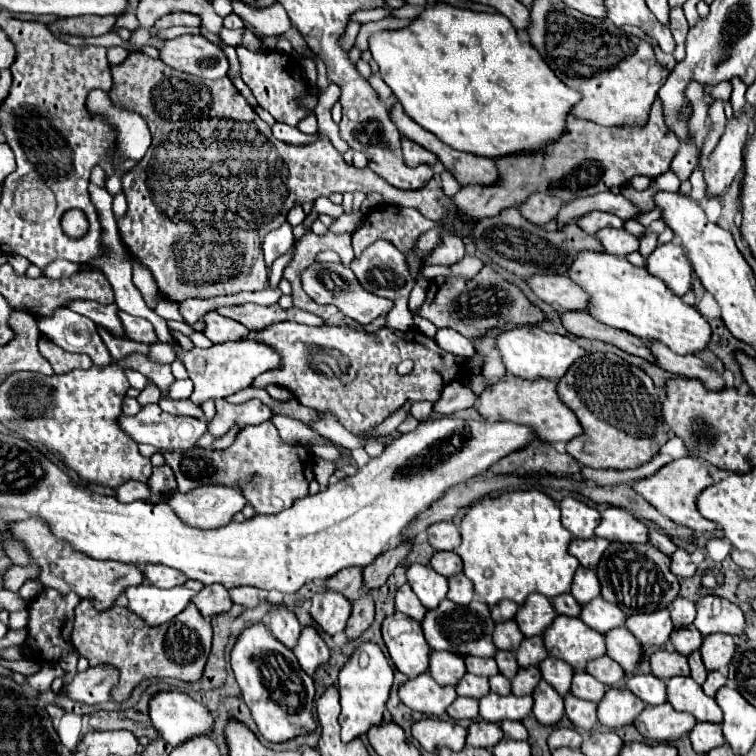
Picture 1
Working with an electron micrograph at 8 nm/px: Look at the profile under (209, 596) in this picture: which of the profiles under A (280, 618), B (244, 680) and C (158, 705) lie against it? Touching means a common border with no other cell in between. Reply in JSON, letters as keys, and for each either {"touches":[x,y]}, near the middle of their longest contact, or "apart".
{"A":"apart","B":"apart","C":"apart"}

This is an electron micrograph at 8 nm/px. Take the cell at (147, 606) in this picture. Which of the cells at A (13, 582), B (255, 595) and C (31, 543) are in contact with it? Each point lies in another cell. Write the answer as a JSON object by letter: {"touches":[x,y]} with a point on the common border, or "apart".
{"A":"apart","B":"apart","C":{"touches":[131,585]}}

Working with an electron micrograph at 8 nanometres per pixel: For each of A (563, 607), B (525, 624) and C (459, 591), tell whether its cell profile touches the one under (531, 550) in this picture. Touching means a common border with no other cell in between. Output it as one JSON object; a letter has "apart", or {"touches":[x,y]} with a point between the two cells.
{"A":{"touches":[560,594]},"B":{"touches":[535,593]},"C":{"touches":[470,582]}}

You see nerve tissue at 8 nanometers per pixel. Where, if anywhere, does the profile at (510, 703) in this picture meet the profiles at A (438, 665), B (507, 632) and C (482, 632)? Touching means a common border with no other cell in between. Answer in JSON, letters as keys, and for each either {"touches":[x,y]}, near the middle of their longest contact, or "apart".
{"A":"apart","B":"apart","C":"apart"}

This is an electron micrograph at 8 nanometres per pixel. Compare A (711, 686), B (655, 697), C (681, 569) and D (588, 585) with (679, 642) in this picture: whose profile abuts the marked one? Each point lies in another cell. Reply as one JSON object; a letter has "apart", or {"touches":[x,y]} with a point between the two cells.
{"A":"apart","B":"apart","C":"apart","D":"apart"}

